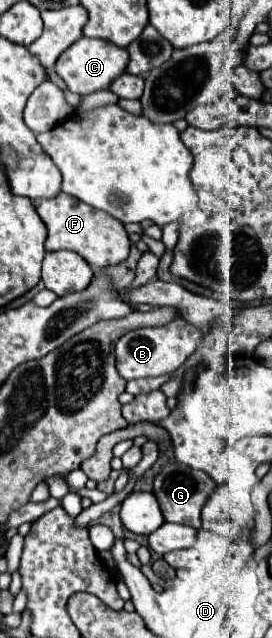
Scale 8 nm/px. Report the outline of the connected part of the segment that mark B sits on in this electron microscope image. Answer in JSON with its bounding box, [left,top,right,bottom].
[115,317,203,381]

